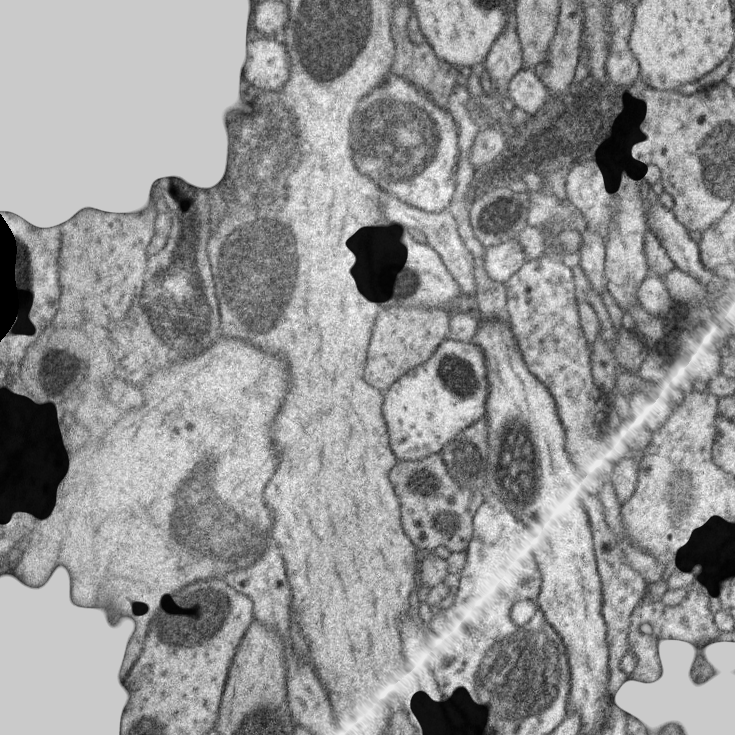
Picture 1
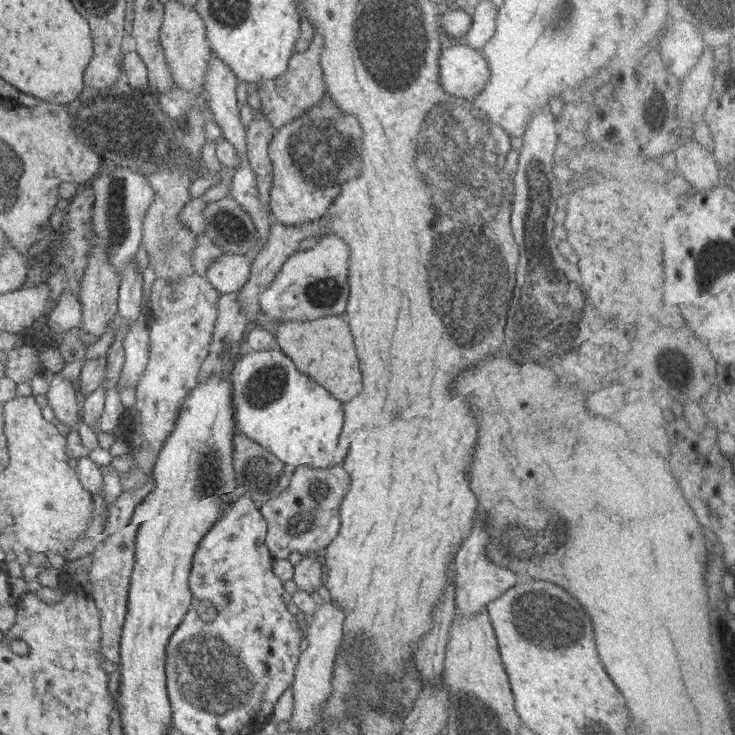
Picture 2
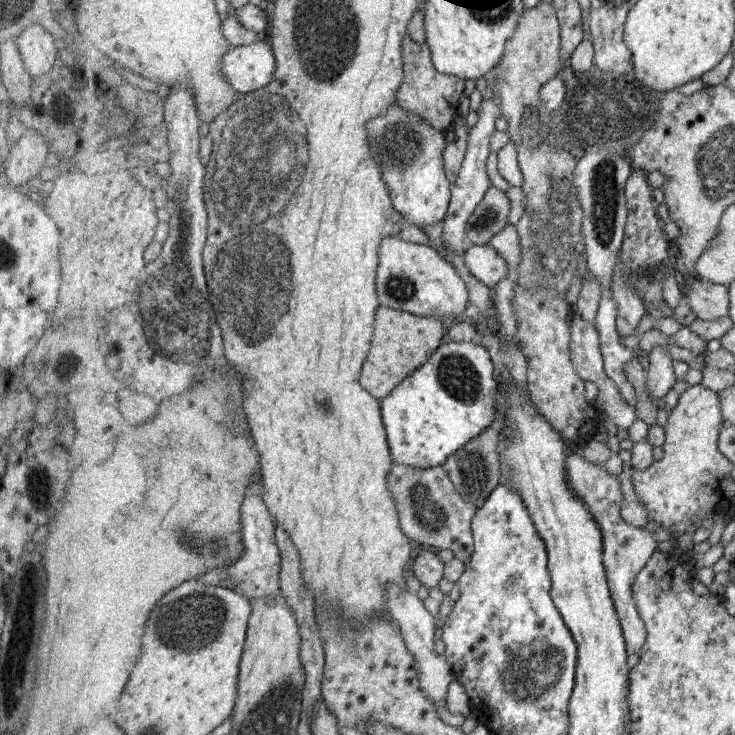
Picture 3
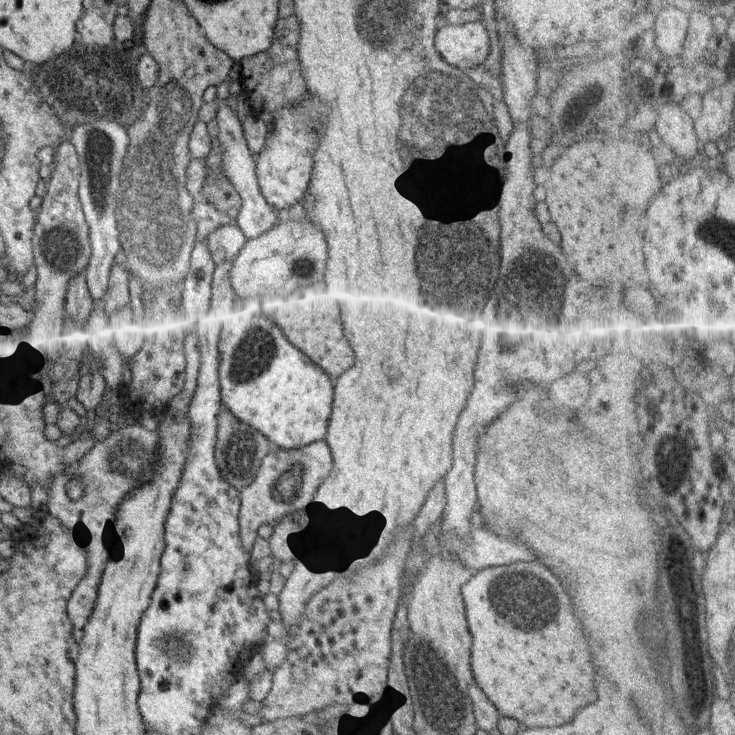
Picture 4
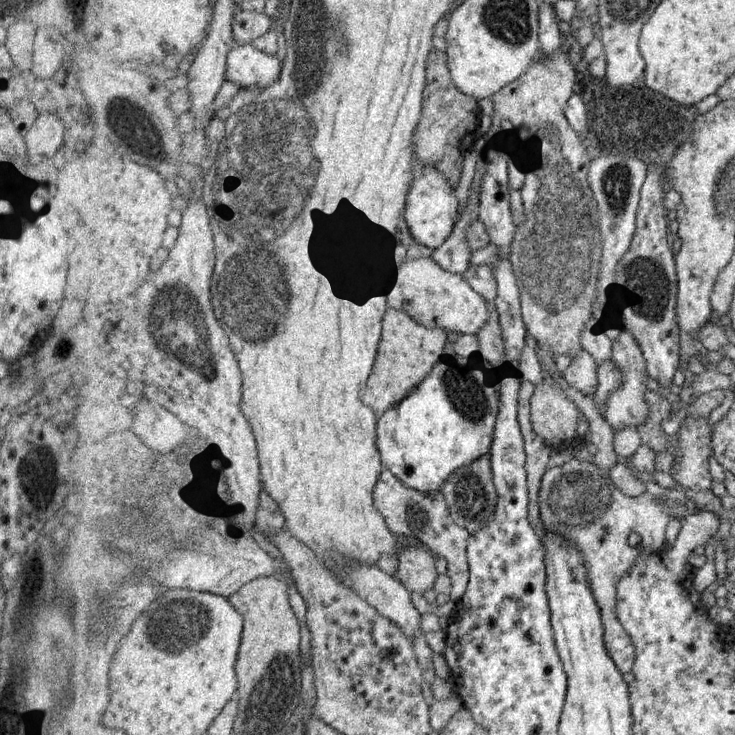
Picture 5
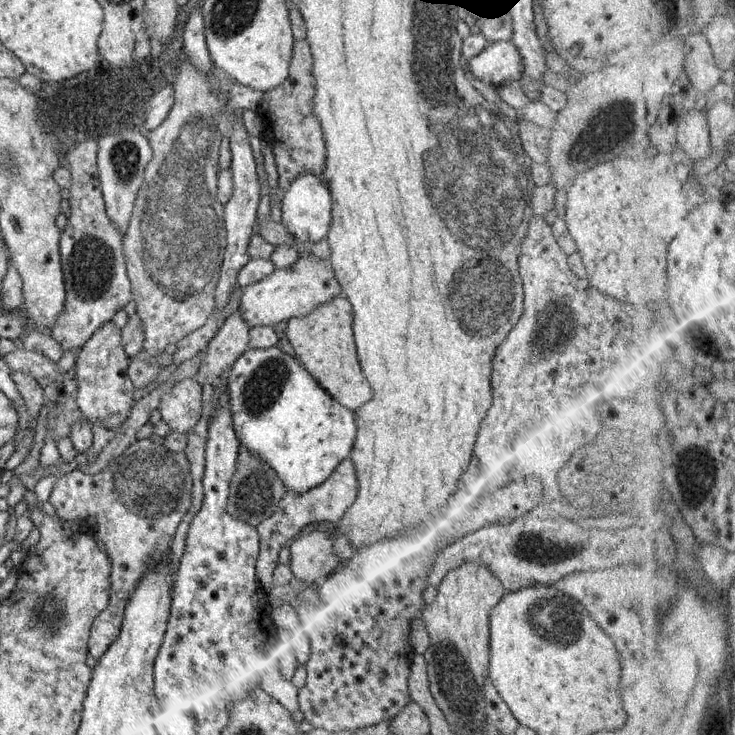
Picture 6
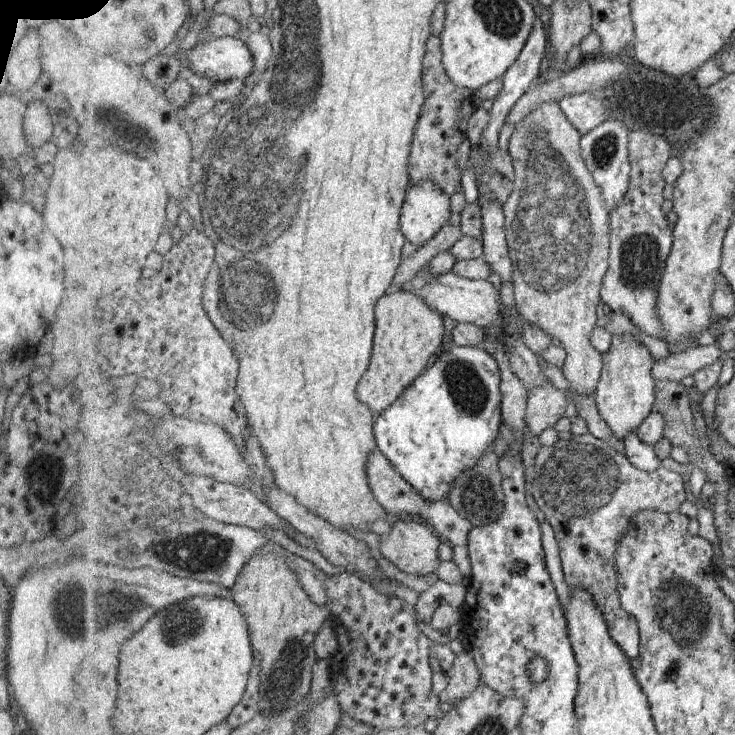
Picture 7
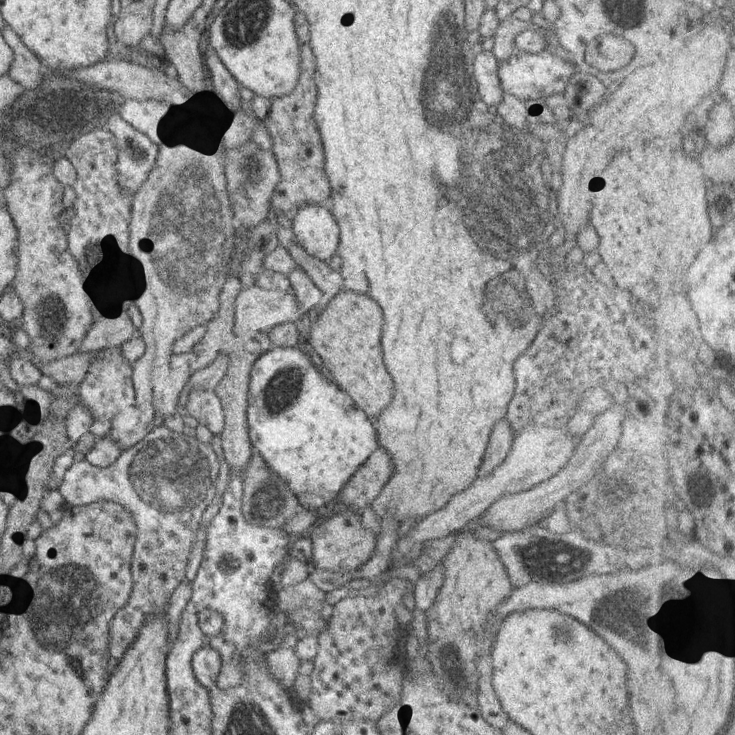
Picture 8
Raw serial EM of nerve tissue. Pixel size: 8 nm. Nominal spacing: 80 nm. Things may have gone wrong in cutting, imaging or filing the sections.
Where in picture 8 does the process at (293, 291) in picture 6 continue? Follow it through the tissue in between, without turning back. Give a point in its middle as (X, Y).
(257, 312)

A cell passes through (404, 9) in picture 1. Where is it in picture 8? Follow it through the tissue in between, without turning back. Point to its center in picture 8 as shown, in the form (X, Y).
(297, 145)

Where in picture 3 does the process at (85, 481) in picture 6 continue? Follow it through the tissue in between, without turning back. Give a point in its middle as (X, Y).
(626, 550)

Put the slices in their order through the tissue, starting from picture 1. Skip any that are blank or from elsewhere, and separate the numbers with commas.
1, 2, 3, 4, 5, 6, 7, 8

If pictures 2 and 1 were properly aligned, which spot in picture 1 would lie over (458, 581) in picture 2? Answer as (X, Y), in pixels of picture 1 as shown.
(283, 577)

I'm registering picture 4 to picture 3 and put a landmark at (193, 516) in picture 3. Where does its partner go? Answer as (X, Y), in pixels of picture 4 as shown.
(520, 493)

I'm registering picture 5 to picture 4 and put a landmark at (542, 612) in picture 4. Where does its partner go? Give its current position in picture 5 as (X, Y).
(161, 635)

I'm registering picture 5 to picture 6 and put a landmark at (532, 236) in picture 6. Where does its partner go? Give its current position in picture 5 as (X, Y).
(205, 235)

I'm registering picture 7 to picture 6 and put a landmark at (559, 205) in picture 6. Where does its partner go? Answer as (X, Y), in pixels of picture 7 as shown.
(171, 202)

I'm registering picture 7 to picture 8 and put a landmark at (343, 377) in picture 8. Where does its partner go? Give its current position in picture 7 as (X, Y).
(407, 377)

